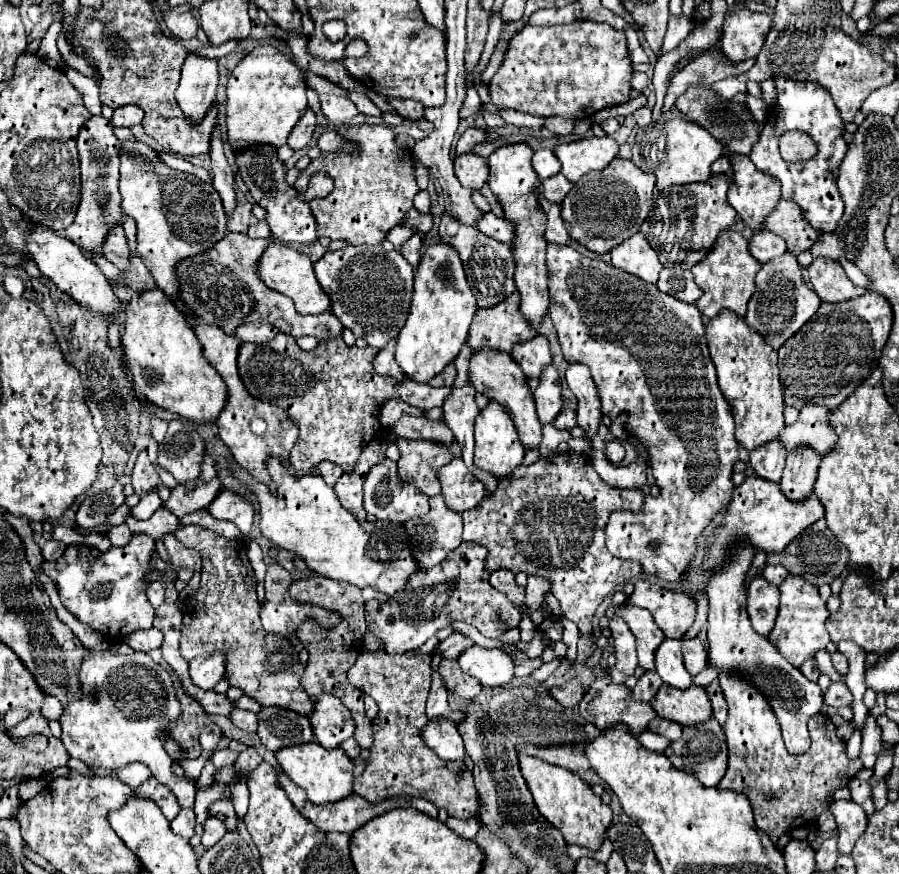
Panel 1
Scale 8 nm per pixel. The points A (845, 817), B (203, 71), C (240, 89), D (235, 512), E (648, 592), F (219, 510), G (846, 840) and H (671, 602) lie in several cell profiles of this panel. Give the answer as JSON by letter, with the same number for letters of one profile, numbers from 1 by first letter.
{"A":1,"B":2,"C":3,"D":4,"E":5,"F":4,"G":1,"H":5}

